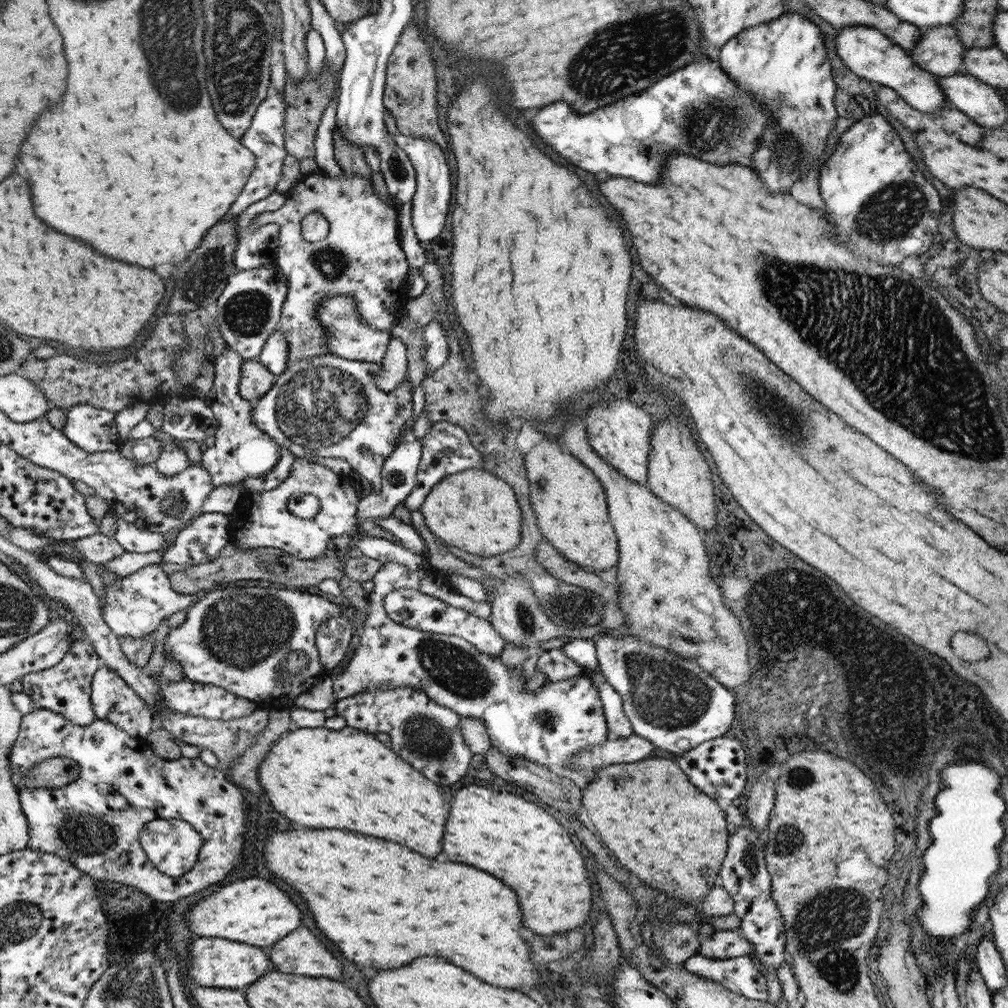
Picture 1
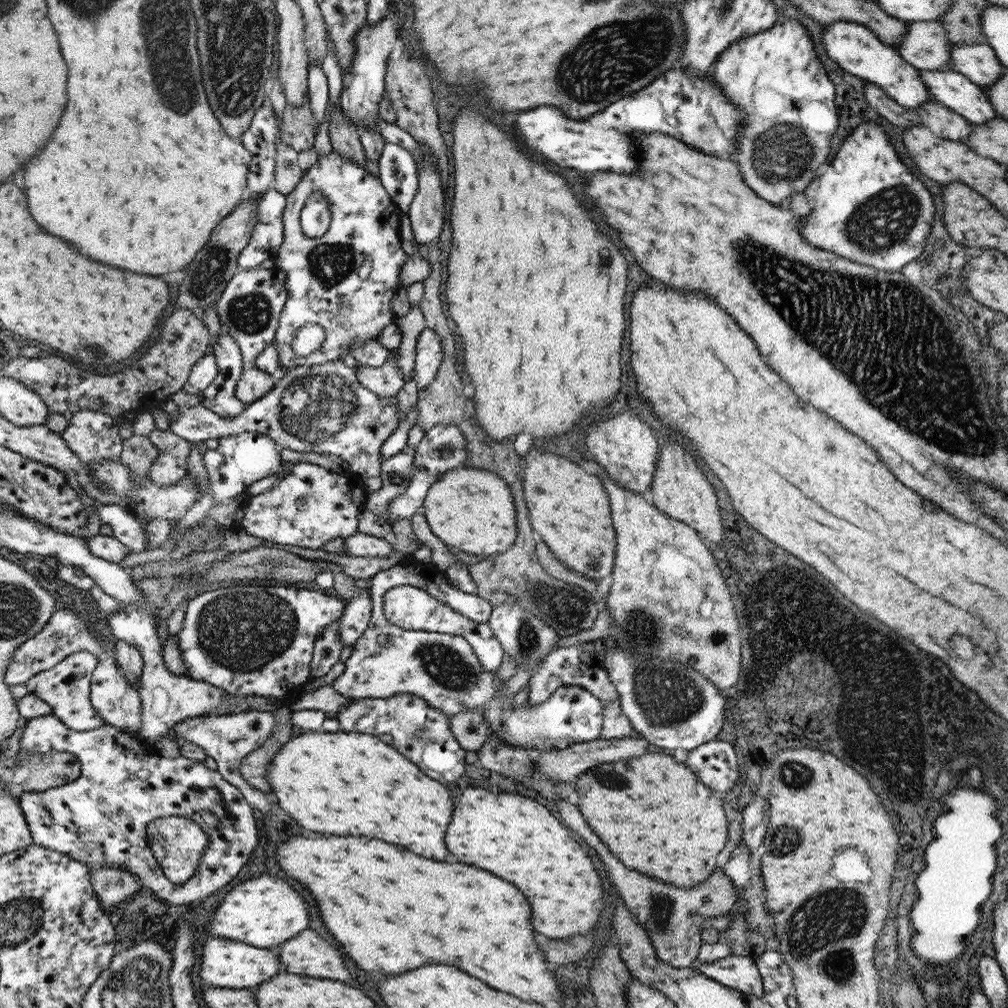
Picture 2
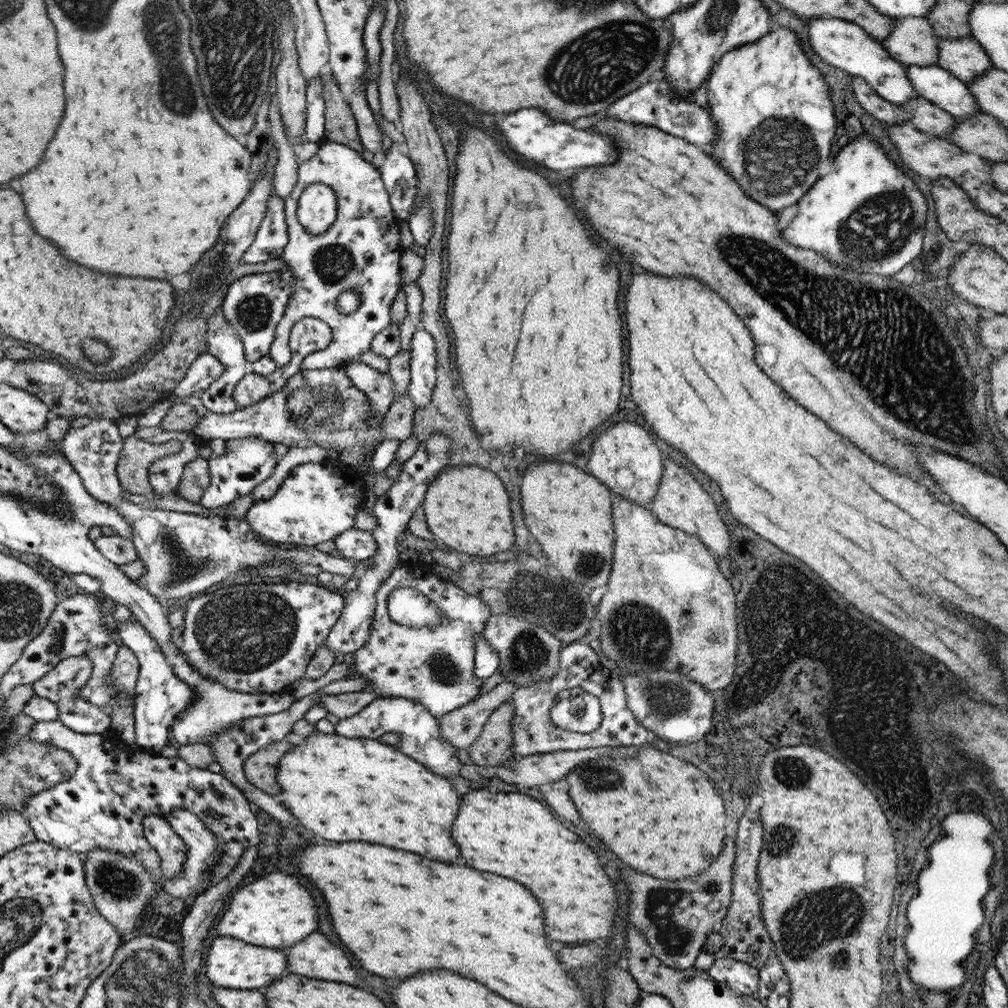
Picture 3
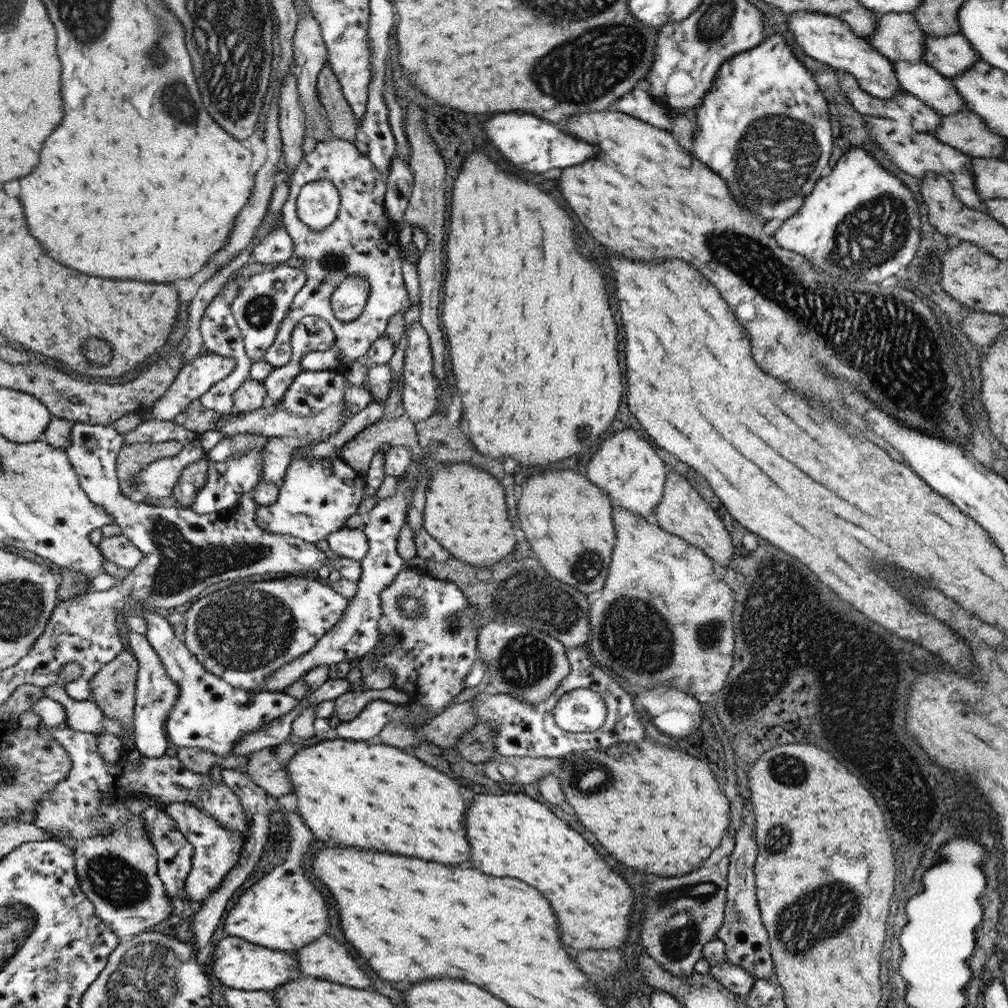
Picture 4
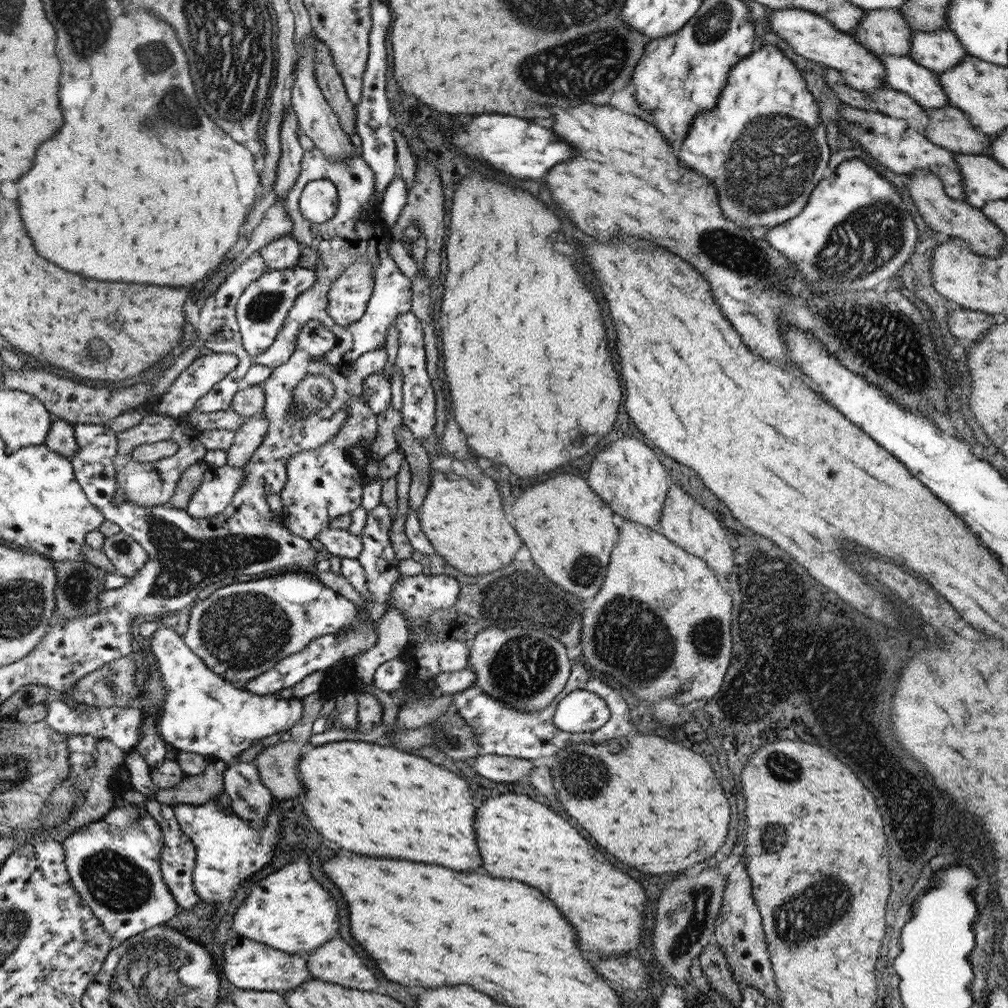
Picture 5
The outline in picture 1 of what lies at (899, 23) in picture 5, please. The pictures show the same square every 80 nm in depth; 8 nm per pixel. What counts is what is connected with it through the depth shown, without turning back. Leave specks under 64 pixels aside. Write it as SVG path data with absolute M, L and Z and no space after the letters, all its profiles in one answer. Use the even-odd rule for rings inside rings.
M952 25L919 28L919 33L921 36L919 36L915 48L908 51L908 54L920 68L935 76L952 76L953 74L964 73L963 56L968 48L959 39L957 30Z

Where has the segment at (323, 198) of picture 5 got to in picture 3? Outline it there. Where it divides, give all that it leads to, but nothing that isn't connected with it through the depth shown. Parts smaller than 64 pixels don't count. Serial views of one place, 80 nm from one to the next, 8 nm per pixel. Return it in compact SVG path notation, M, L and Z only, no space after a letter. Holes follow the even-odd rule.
M311 184L298 198L297 218L308 234L324 234L337 218L338 203L332 188Z

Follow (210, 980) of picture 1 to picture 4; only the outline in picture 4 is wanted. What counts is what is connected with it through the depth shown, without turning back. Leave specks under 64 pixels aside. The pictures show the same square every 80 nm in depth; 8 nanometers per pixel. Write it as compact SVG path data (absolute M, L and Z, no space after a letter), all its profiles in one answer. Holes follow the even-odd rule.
M236 936L222 938L218 942L218 948L214 950L214 961L210 962L212 976L216 976L222 984L246 991L264 991L274 990L294 978L300 976L298 962L294 956L278 950L268 950L258 944L252 944L250 941Z

